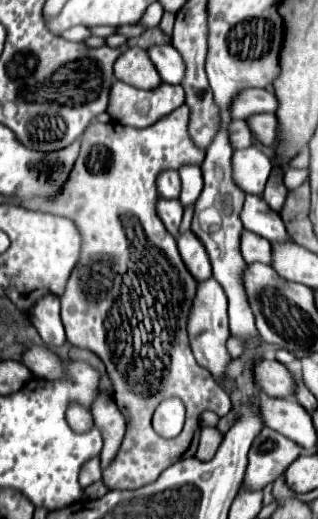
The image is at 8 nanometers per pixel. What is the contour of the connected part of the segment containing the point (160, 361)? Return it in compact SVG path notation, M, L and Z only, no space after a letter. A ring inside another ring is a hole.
M117 80L109 94L107 114L111 116L113 122L119 124L93 122L83 132L81 152L75 162L75 170L71 172L71 182L67 182L67 190L63 190L63 198L59 198L59 202L51 202L51 206L47 206L47 202L27 202L25 206L31 210L41 210L71 218L79 226L79 232L83 234L83 258L79 260L79 266L75 266L67 282L67 290L61 298L61 320L65 326L67 342L79 348L93 350L105 362L107 374L115 384L115 402L119 406L125 406L131 414L131 426L123 438L119 454L115 456L113 464L103 472L103 482L109 490L141 488L157 480L157 476L165 468L175 464L189 450L193 434L195 430L199 430L199 414L203 410L211 410L221 418L232 408L230 396L215 384L207 368L197 364L189 348L187 320L195 300L197 280L187 270L177 250L175 238L167 232L155 208L159 200L157 176L165 170L179 170L181 166L187 164L201 166L205 158L205 152L199 146L195 146L195 142L189 136L191 110L183 102L185 102L185 90L181 86L163 82L153 90L141 90ZM93 264L99 266L99 274L93 274L91 270ZM171 394L183 398L187 408L187 420L183 432L177 438L163 440L153 430L151 416L155 412L157 402L161 402L165 396Z

